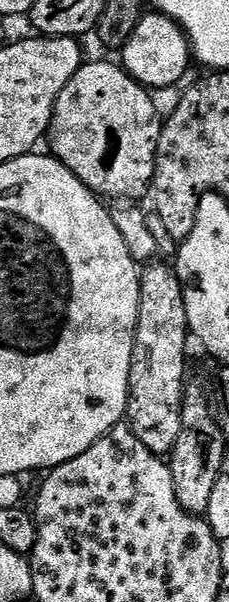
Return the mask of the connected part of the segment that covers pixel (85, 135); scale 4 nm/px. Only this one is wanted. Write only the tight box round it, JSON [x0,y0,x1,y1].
[49,62,164,201]

